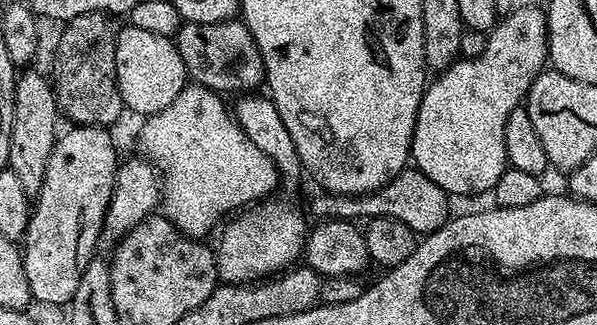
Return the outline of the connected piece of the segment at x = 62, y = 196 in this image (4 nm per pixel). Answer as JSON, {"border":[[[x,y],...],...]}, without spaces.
{"border":[[[73,125],[72,130],[68,130],[59,135],[56,140],[56,147],[50,152],[50,164],[46,164],[46,180],[42,180],[42,188],[40,193],[35,195],[34,205],[32,206],[32,215],[28,221],[28,230],[22,239],[22,253],[24,255],[24,271],[26,272],[26,280],[30,284],[30,292],[33,299],[37,302],[45,302],[46,304],[65,305],[71,303],[74,292],[78,288],[78,280],[82,276],[82,272],[86,268],[86,264],[97,253],[96,241],[99,243],[102,238],[104,229],[104,217],[106,216],[106,208],[110,202],[112,189],[114,188],[114,180],[116,179],[116,167],[118,165],[118,157],[116,158],[116,146],[112,143],[112,138],[107,129],[103,126],[78,126]]]}

